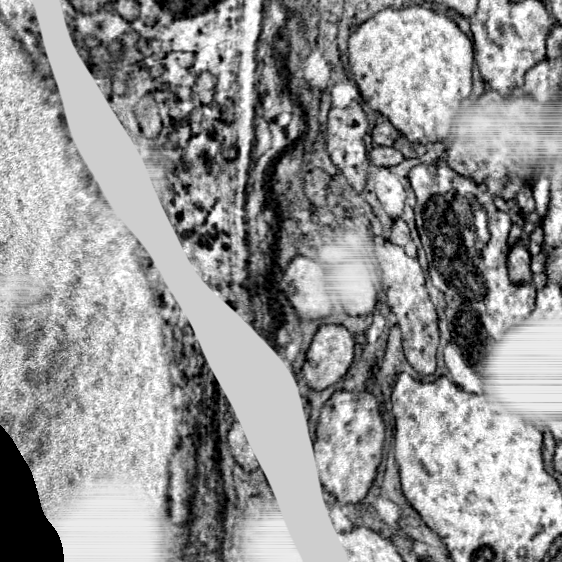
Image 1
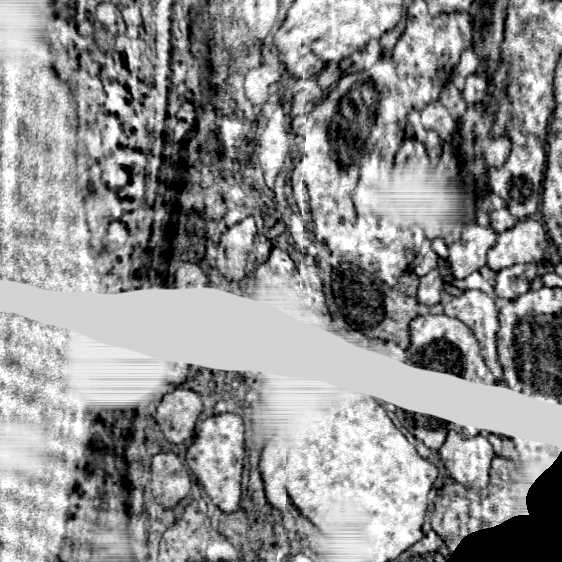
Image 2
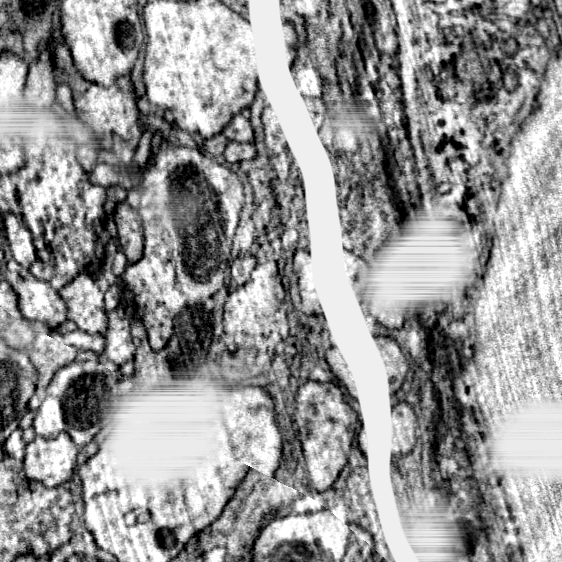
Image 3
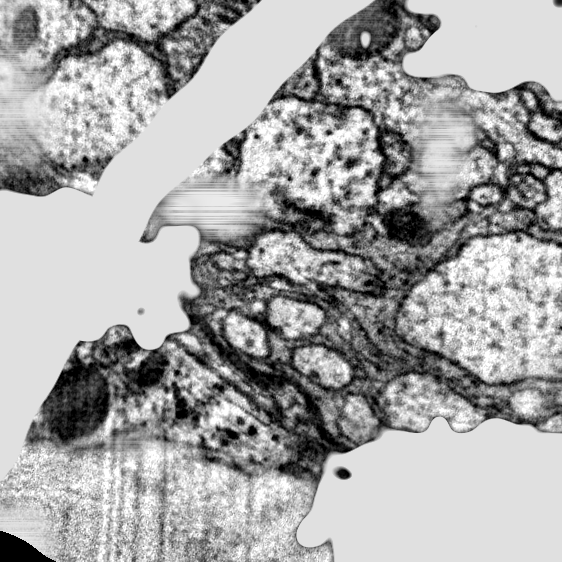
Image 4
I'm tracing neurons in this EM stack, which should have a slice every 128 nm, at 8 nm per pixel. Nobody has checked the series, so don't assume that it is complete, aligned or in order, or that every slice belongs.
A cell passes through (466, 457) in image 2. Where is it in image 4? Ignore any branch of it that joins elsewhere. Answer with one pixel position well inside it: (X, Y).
(557, 211)

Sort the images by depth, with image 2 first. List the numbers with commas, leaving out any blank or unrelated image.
2, 3, 1, 4

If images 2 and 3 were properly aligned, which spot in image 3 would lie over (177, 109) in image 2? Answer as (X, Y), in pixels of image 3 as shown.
(390, 118)

